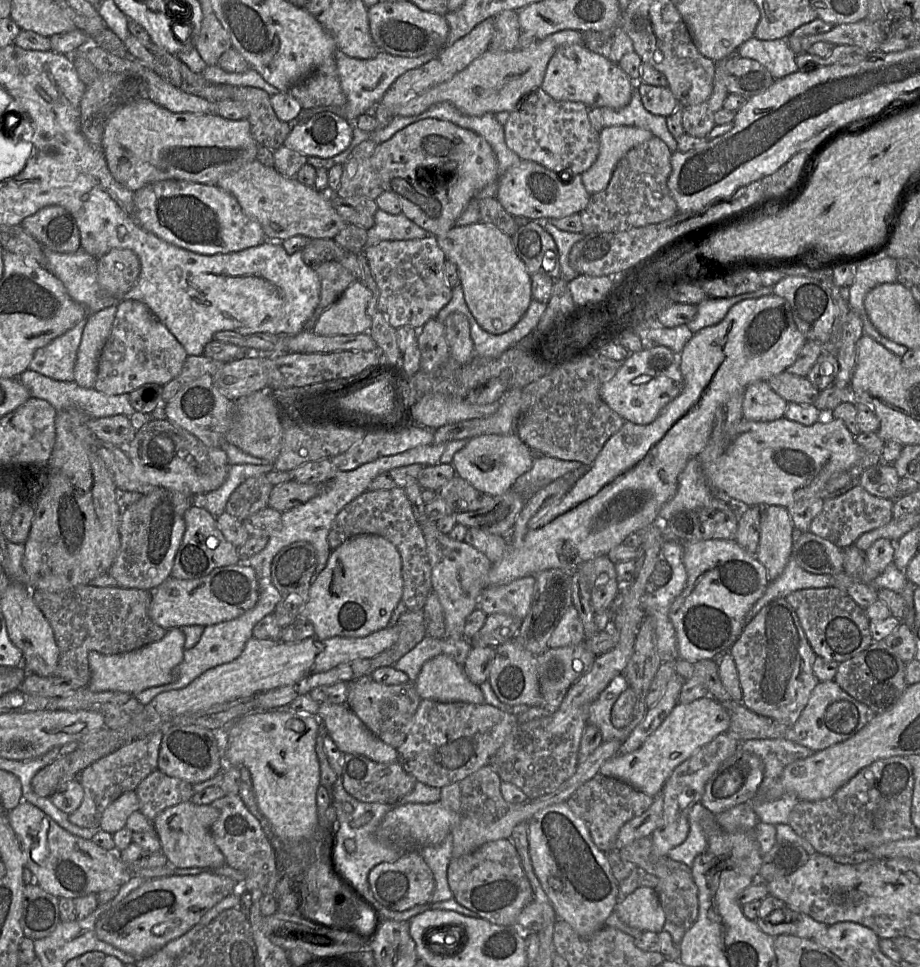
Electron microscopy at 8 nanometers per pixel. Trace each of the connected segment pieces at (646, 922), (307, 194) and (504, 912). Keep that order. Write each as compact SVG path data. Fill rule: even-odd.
M640 886L619 900L615 912L622 922L641 931L659 933L667 920L658 895L650 887Z
M257 160L246 163L236 172L222 177L216 186L231 193L243 211L260 223L266 240L282 243L293 236L304 236L309 239L333 239L347 225L332 206L329 194L302 184L295 177L283 176L275 167L265 166Z
M506 838L487 842L470 854L452 857L447 880L453 898L460 905L475 912L479 918L497 925L516 925L522 909L534 900L520 856L513 842Z

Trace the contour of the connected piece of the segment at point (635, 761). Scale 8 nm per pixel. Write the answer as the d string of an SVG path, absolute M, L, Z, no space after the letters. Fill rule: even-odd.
M711 696L682 704L678 702L661 725L642 743L640 747L629 754L616 755L607 760L601 767L599 775L624 781L641 792L657 797L673 770L694 754L700 747L710 742L719 734L727 732L730 717L726 709Z

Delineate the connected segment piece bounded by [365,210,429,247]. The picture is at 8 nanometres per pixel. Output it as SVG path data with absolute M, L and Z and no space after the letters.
M382 210L375 213L375 223L367 230L365 247L374 246L385 240L422 239L429 233L407 218L403 213L392 215Z

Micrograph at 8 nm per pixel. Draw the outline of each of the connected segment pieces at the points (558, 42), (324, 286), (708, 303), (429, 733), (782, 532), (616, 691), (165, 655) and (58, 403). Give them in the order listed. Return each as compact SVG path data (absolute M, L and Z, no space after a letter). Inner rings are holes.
M562 30L542 40L537 40L529 48L516 49L511 52L495 52L488 49L451 79L427 89L413 99L394 108L392 118L396 116L417 116L431 106L442 102L451 103L459 111L470 116L481 116L485 113L501 111L511 112L531 91L540 88L547 65L557 49L574 44L584 44L583 32Z
M326 261L314 267L321 281L320 301L306 329L313 329L320 315L336 302L357 279L340 262Z
M761 287L757 291L741 294L731 298L706 298L697 305L695 317L687 323L687 327L694 334L702 328L713 326L723 320L734 305L748 299L757 299L773 293L773 287Z
M422 699L405 741L397 748L398 761L417 781L441 789L487 765L506 741L516 721L514 714L486 703Z
M763 506L755 557L766 568L770 582L780 576L792 556L793 530L793 521L787 508Z
M624 674L614 677L608 686L594 700L588 710L587 725L597 727L603 741L620 740L624 741L631 733L630 725L623 728L616 728L611 721L611 710L619 695L629 687Z
M173 628L161 640L130 652L105 655L91 651L88 655L91 680L87 687L93 692L119 691L135 695L147 688L170 683L174 679L174 669L183 660L184 644L183 631Z
M26 370L18 376L19 382L29 391L31 397L50 403L56 410L76 409L90 418L126 415L128 417L137 411L132 407L129 394L107 395L94 388L83 388L76 382L63 382L51 379L32 370Z

